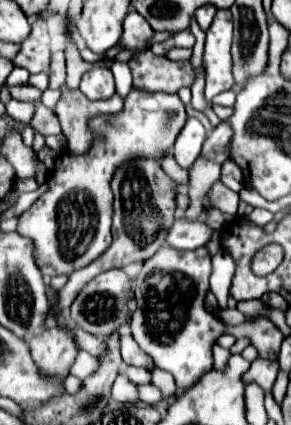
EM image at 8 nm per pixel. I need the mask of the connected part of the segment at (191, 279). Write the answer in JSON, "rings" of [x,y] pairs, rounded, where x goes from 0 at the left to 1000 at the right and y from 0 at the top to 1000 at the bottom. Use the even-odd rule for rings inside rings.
{"rings":[[[557,581],[515,605],[460,666],[467,727],[447,741],[454,793],[502,826],[543,868],[598,882],[612,915],[653,915],[735,859],[729,816],[770,784],[770,760],[729,741],[701,704],[722,685],[729,609],[708,581],[667,591],[612,591]]]}

